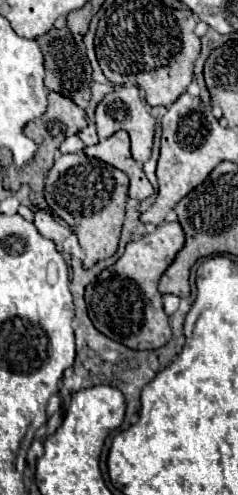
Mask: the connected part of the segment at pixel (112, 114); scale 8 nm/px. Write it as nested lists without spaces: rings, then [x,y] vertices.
[[[120,86],[120,88],[116,88],[112,94],[104,96],[102,102],[96,108],[96,130],[98,130],[98,136],[108,138],[116,130],[126,130],[130,134],[130,140],[132,140],[132,158],[138,164],[144,164],[146,160],[150,160],[152,140],[154,140],[154,126],[156,126],[156,120],[144,108],[136,86]]]

